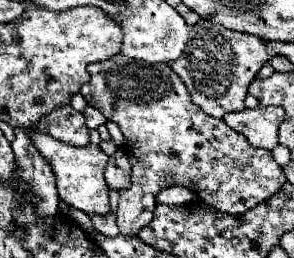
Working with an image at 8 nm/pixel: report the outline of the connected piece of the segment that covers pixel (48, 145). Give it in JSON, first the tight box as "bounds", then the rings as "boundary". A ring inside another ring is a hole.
{"bounds":[30,130,110,214],"boundary":[[[30,130],[30,138],[36,144],[36,148],[42,152],[42,156],[48,160],[48,164],[54,170],[56,176],[56,188],[58,196],[86,212],[86,214],[108,214],[110,212],[110,202],[108,202],[108,188],[106,188],[106,178],[104,178],[104,168],[108,162],[108,156],[102,152],[100,146],[96,144],[86,144],[86,146],[70,146],[62,144],[60,140],[54,140],[52,136],[46,136],[42,132]]]}

